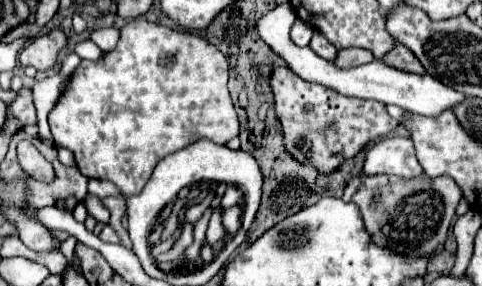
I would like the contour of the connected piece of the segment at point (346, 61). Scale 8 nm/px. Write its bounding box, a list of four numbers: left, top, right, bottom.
[333,47,373,69]

